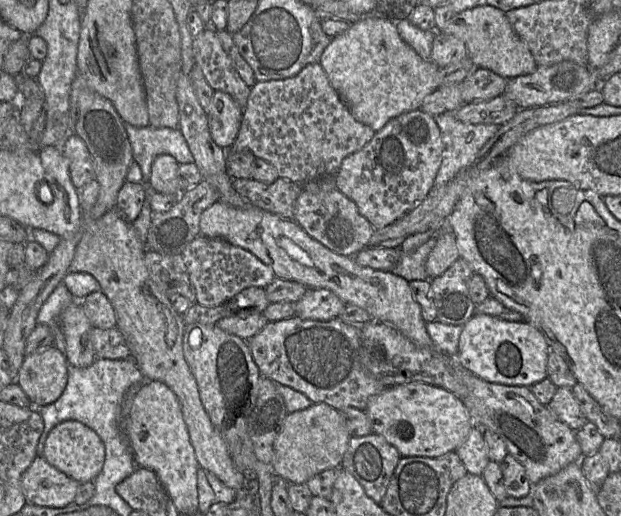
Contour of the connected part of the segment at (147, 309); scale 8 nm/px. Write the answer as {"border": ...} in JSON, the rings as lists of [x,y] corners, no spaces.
{"border":[[[95,179],[83,186],[80,193],[80,208],[82,216],[82,237],[78,243],[75,255],[68,272],[85,272],[91,274],[100,284],[101,291],[111,302],[116,313],[116,327],[123,333],[126,344],[131,352],[131,358],[136,363],[143,376],[148,381],[160,381],[166,384],[177,396],[184,421],[187,425],[191,444],[199,467],[215,474],[226,486],[236,491],[236,498],[246,493],[246,479],[234,466],[226,442],[220,432],[212,424],[201,399],[196,379],[184,357],[183,334],[185,324],[183,316],[173,308],[169,297],[150,278],[145,265],[145,244],[138,238],[132,224],[124,221],[115,209],[106,212],[98,219],[89,216],[89,211],[97,201],[100,184]]]}

